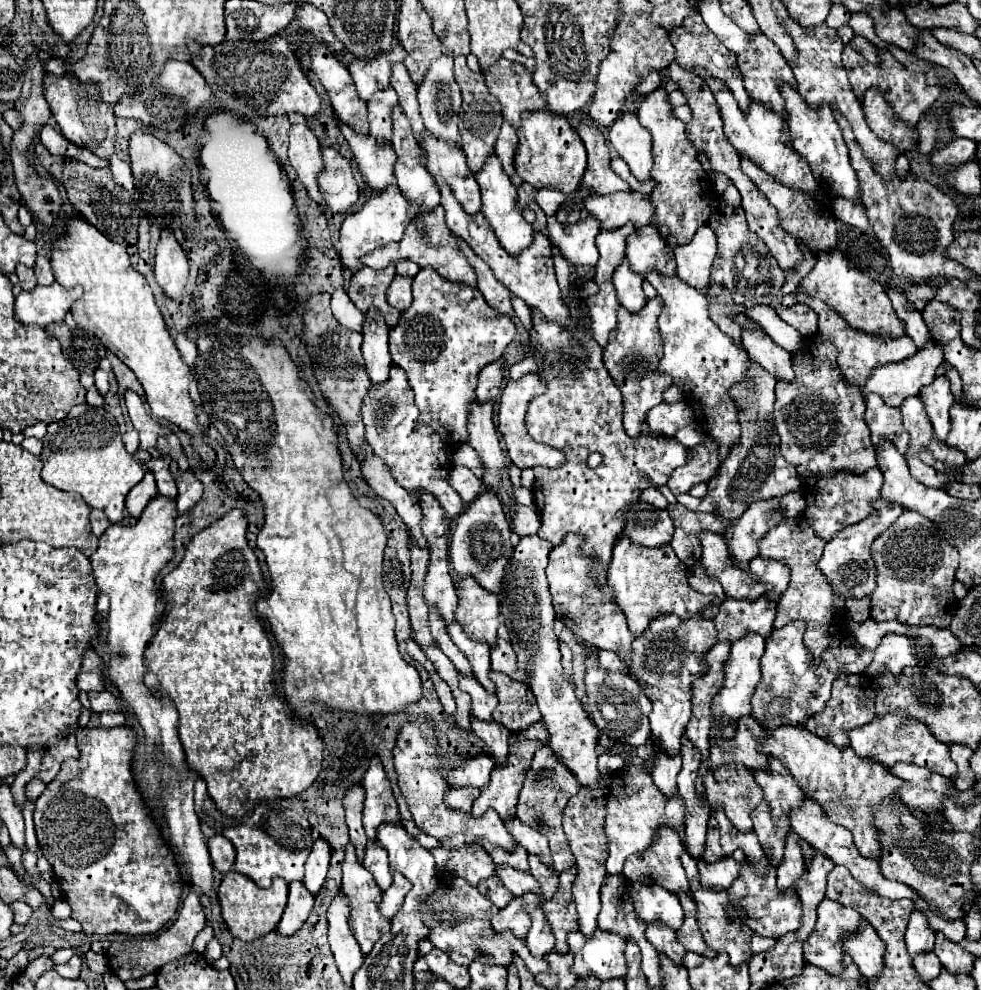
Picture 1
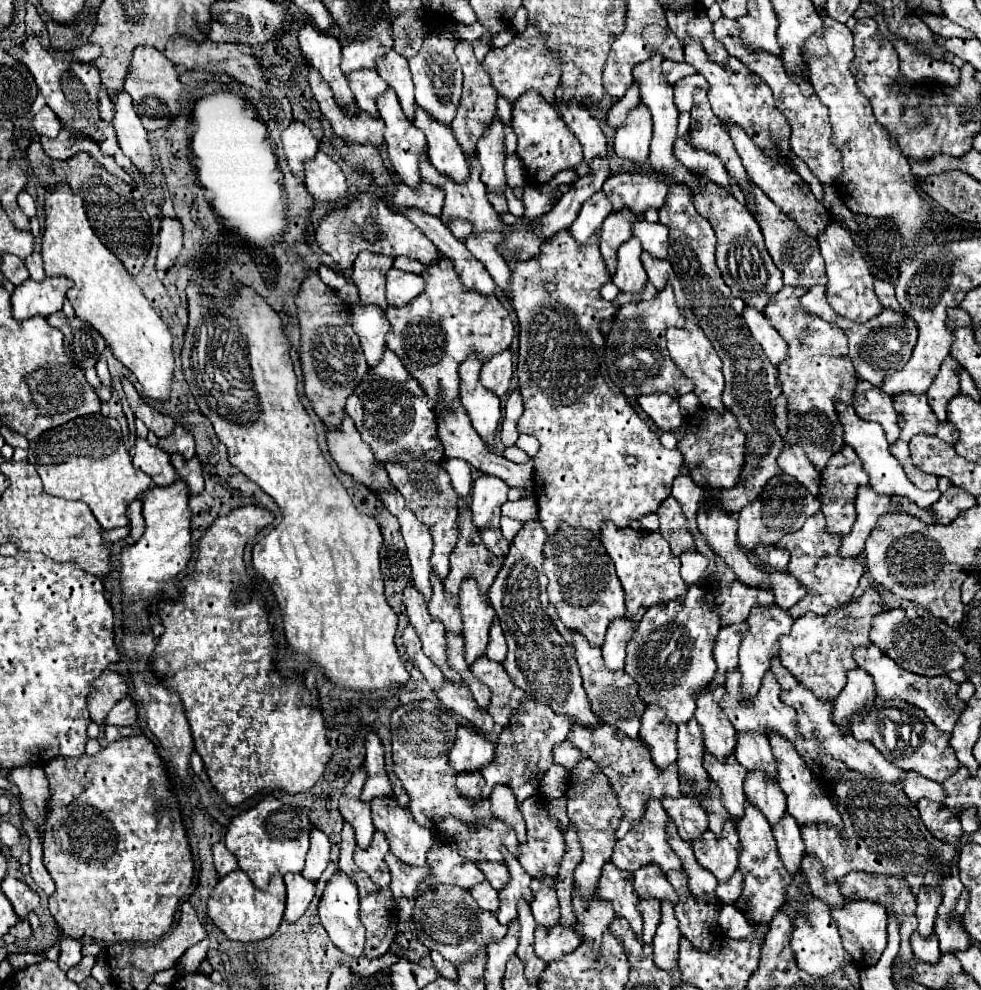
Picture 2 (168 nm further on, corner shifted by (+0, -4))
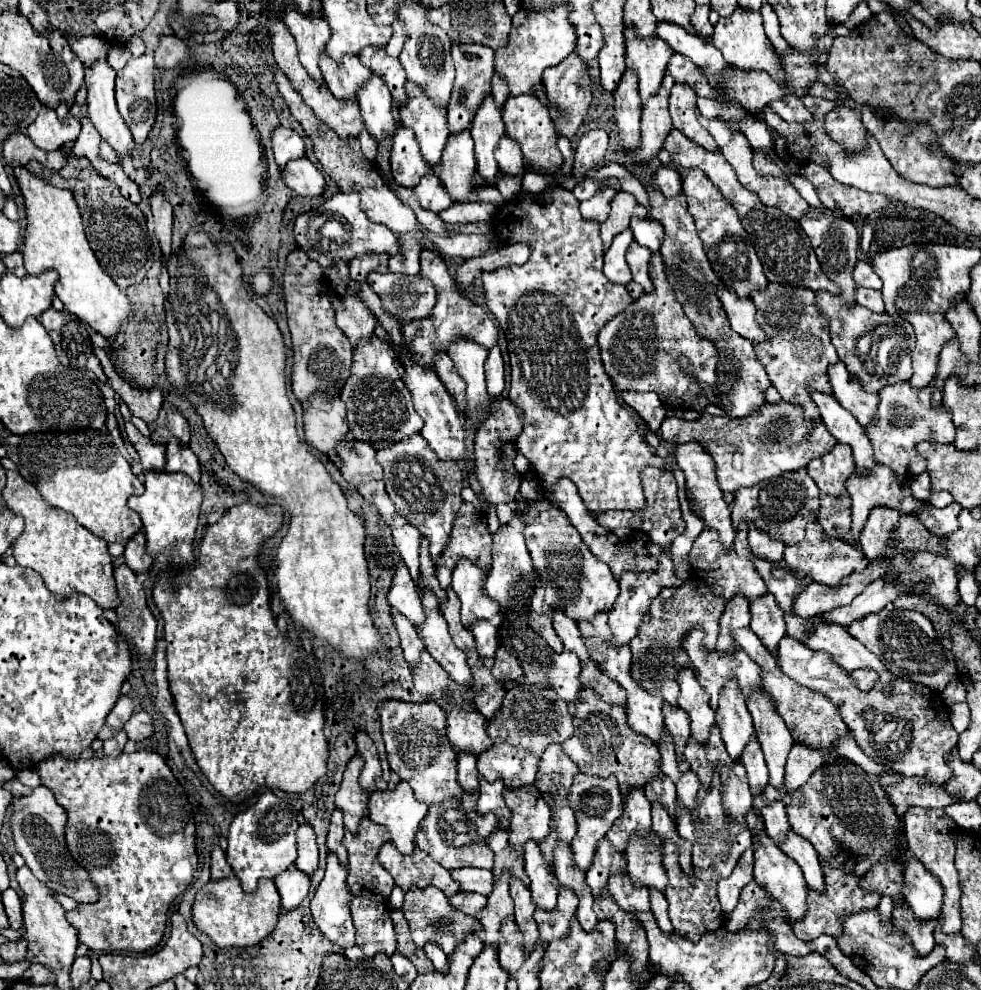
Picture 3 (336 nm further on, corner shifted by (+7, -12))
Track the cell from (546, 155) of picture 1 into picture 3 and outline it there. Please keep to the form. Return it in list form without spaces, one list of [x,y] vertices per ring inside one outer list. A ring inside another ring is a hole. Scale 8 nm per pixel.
[[[508,97],[508,101],[502,107],[502,119],[506,125],[506,135],[520,145],[522,155],[532,167],[532,171],[554,173],[562,167],[564,159],[556,147],[558,135],[554,131],[548,107],[538,97]]]

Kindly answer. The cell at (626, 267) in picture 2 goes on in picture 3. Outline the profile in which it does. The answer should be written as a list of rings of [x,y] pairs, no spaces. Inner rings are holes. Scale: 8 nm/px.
[[[626,229],[624,233],[616,235],[610,249],[604,253],[604,275],[612,281],[612,283],[620,283],[620,285],[628,285],[632,281],[628,263],[626,263],[626,251],[632,243],[632,231]]]

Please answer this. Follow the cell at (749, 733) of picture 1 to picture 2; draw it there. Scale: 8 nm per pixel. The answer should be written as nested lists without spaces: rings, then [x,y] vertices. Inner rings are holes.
[[[717,685],[715,689],[705,687],[695,693],[697,701],[697,711],[695,719],[703,727],[703,739],[705,739],[705,749],[713,753],[719,761],[725,761],[727,755],[735,751],[735,727],[731,721],[727,721],[727,715],[719,707],[719,701],[725,693],[723,685]]]

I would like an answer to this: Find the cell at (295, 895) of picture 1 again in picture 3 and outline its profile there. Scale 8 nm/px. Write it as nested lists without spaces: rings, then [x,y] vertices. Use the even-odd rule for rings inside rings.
[[[294,865],[280,873],[274,879],[278,893],[280,893],[280,901],[282,901],[282,911],[288,913],[292,909],[296,909],[300,905],[300,901],[306,899],[308,889],[310,889],[310,877],[306,877],[304,873],[300,873]]]

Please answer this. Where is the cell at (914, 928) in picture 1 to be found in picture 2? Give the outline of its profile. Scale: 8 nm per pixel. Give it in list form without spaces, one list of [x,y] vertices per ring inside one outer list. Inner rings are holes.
[[[919,887],[915,893],[917,893],[917,921],[919,921],[917,933],[927,937],[933,933],[935,913],[937,907],[941,905],[943,893],[939,887]]]

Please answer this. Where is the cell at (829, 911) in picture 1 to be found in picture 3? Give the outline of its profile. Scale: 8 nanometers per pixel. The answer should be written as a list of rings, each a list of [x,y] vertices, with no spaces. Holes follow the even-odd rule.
[[[790,831],[788,833],[788,839],[780,845],[780,849],[798,863],[798,867],[804,873],[804,879],[806,879],[808,889],[818,891],[818,893],[822,889],[826,889],[826,885],[824,885],[824,873],[822,873],[822,867],[820,867],[816,849],[812,847],[810,841],[804,841],[802,837],[798,837],[796,833]]]

